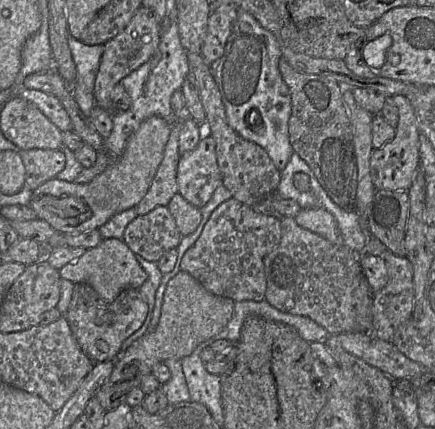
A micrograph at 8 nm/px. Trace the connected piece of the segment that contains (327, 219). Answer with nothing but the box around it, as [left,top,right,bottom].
[294,208,344,245]

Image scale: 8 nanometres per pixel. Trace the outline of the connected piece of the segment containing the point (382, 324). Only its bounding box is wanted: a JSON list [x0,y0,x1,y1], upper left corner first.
[373,251,414,342]

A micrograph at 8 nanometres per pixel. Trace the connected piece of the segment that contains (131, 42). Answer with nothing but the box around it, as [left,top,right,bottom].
[94,6,160,112]

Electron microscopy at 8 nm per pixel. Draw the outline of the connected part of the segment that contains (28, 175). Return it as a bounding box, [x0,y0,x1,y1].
[19,149,66,191]

